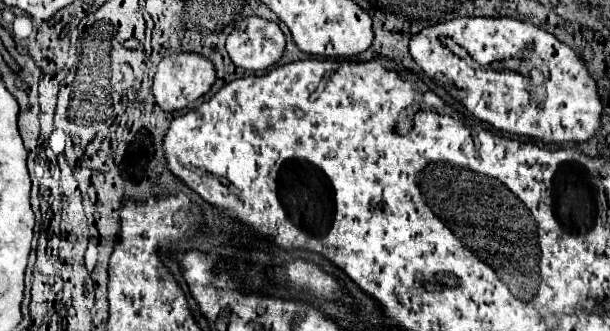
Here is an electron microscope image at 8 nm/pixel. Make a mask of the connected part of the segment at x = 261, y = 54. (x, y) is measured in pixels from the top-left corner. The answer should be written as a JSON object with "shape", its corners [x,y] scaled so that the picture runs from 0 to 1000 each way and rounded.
{"shape":[[[423,48],[400,54],[390,73],[374,121],[374,163],[390,205],[400,211],[436,211],[459,181],[469,121],[452,66],[430,60]]]}

